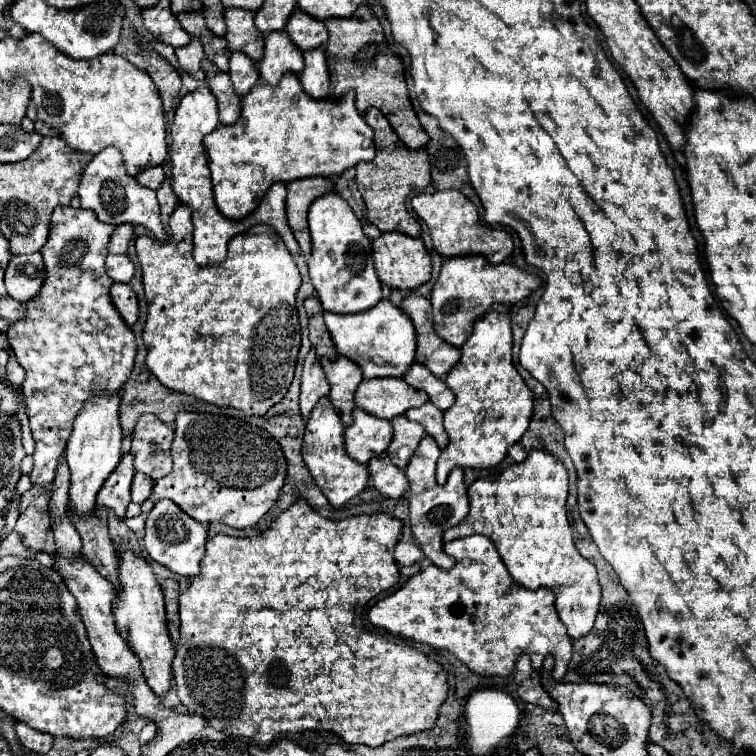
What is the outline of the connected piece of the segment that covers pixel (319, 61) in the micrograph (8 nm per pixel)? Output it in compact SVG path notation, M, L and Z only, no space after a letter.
M323 47L315 51L303 53L305 67L299 73L299 81L303 91L313 99L325 99L329 95L329 79L327 79L327 63L323 59Z

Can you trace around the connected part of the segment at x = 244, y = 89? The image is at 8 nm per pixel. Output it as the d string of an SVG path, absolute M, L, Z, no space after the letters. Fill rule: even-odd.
M231 53L231 57L229 57L229 77L231 77L231 83L237 91L237 95L243 97L259 81L259 71L257 71L257 65L251 63L251 59L247 59L247 55Z

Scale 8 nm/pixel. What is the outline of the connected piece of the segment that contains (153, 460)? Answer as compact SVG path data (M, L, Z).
M141 415L131 433L133 445L131 455L135 469L149 475L151 479L165 477L171 471L171 441L173 429L159 421L155 415Z

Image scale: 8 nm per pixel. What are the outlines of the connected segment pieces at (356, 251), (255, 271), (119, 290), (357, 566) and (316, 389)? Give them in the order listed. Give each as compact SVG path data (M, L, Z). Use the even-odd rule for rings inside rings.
M333 191L317 197L309 207L309 231L313 243L309 277L323 309L347 315L375 307L381 301L381 283L373 267L371 241L365 237L361 223L347 201Z
M179 205L175 209L169 219L169 233L171 237L165 243L147 235L135 241L147 299L147 321L143 325L147 367L171 391L197 397L217 407L233 407L247 415L265 415L285 397L301 345L295 311L295 293L301 285L297 265L285 243L267 225L255 225L245 235L235 235L229 241L227 259L211 267L199 267L191 257L193 223L189 207Z
M113 283L109 295L111 295L115 309L123 317L123 321L131 327L137 321L137 315L139 315L139 305L137 305L137 297L135 297L133 289L125 283Z
M295 501L287 511L283 511L283 515L279 515L271 523L269 529L265 529L257 537L237 539L219 533L209 539L205 557L201 561L201 573L195 575L189 587L179 595L180 639L177 655L173 659L173 677L179 701L187 707L187 711L203 715L217 731L223 731L233 737L251 737L259 745L271 745L277 737L287 733L331 731L337 733L345 743L363 743L369 747L379 747L395 737L431 729L437 721L439 707L445 701L449 689L447 673L443 671L443 667L409 645L397 645L387 639L381 639L381 635L365 630L362 623L357 621L365 603L377 593L393 587L399 579L399 567L393 557L393 549L399 539L401 527L403 523L399 519L391 519L383 513L329 521L315 513L305 501Z
M309 351L303 363L303 375L301 375L301 395L299 395L299 411L301 417L307 419L315 403L327 395L329 383L323 375L323 369L319 367L319 359L315 351Z

